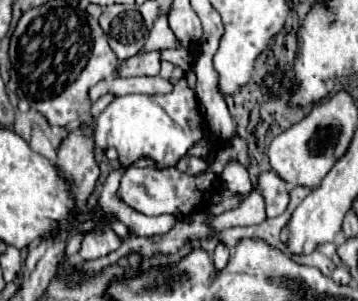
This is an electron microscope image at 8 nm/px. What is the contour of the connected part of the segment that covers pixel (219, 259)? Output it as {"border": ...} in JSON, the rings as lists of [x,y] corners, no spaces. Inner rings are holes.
{"border":[[[219,244],[219,246],[215,248],[215,254],[213,254],[213,262],[215,262],[217,272],[219,272],[219,270],[223,270],[223,268],[227,266],[229,258],[231,258],[231,252],[225,248],[225,244]]]}

